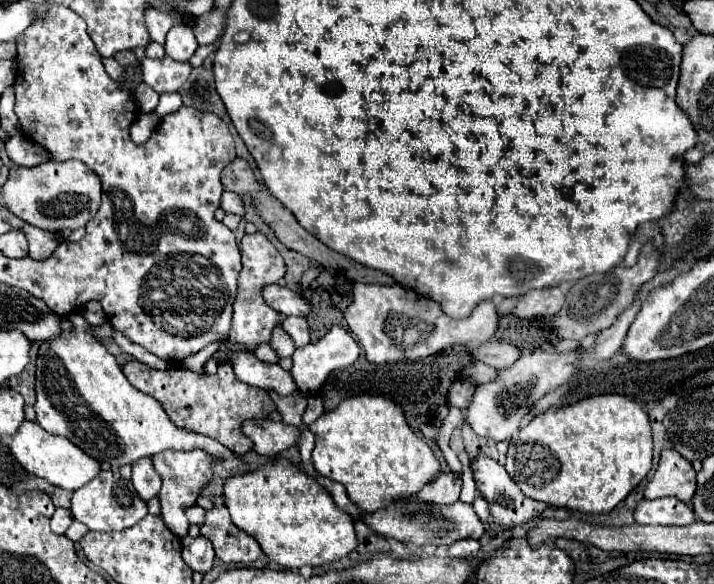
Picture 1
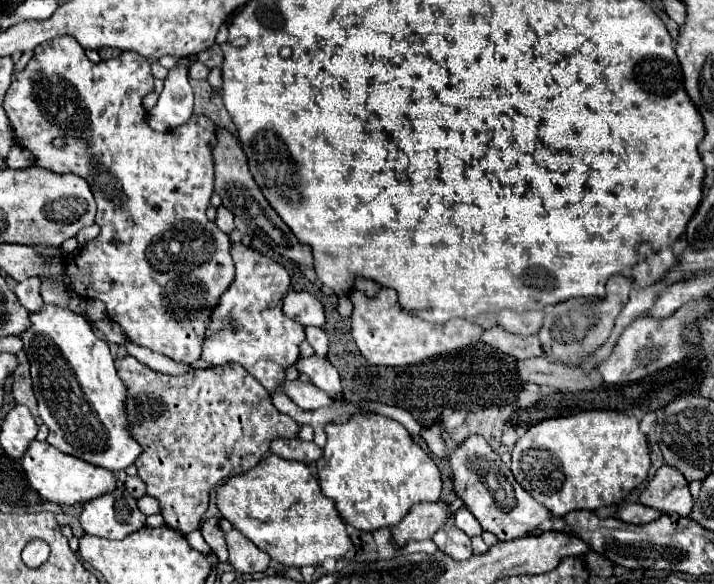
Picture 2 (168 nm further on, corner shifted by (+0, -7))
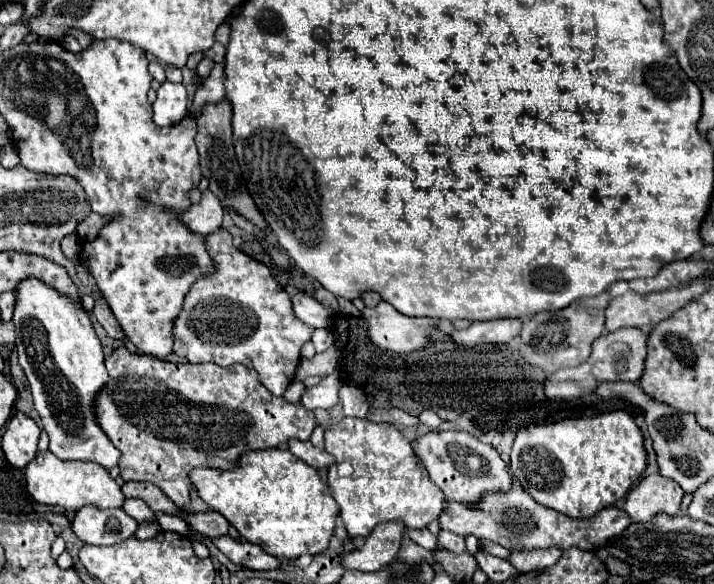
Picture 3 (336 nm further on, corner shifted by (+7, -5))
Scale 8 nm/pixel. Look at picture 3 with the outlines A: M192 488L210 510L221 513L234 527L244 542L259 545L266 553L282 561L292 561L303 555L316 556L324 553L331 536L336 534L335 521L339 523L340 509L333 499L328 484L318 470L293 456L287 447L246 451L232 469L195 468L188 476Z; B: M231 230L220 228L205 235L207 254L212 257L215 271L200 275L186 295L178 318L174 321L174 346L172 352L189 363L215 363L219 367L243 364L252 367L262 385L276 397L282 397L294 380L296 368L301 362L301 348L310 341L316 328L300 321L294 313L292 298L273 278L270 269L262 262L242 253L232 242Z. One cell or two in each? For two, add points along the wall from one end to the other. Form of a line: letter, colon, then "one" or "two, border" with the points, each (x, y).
A: one
B: one

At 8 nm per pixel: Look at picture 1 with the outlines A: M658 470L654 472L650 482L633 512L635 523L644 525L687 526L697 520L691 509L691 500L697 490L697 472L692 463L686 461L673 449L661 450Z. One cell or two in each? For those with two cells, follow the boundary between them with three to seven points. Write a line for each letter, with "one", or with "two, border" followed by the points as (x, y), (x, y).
A: two, border (644, 499), (672, 496), (689, 504)

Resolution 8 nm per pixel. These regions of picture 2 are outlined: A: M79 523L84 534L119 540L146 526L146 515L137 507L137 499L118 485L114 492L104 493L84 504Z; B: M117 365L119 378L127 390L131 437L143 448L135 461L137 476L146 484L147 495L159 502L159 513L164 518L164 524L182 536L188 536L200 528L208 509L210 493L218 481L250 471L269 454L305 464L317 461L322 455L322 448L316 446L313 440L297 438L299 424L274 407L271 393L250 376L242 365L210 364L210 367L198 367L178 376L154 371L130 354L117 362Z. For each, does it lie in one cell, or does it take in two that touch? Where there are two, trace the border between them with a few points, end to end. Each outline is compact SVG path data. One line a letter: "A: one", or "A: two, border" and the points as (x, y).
A: one
B: two, border (296, 438), (275, 438), (269, 445), (269, 453)

